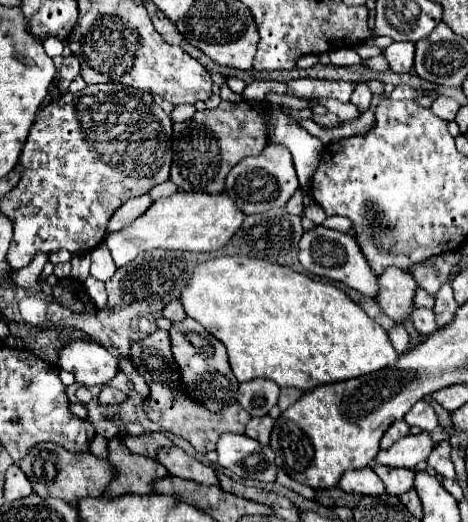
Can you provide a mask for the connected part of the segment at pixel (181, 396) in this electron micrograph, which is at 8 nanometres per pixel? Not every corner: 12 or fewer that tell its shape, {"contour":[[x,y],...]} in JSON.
{"contour":[[168,331],[132,343],[130,361],[146,379],[150,421],[202,455],[226,425],[250,415],[238,403],[210,413],[180,385]]}

